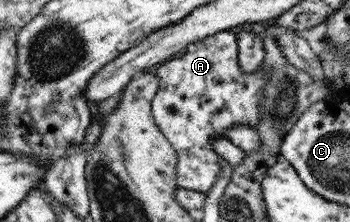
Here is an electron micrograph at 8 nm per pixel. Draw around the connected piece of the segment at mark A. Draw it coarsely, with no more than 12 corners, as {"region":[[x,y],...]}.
{"region":[[230,31],[153,69],[155,122],[178,154],[178,187],[221,173],[211,139],[256,127],[264,69],[248,75]]}

